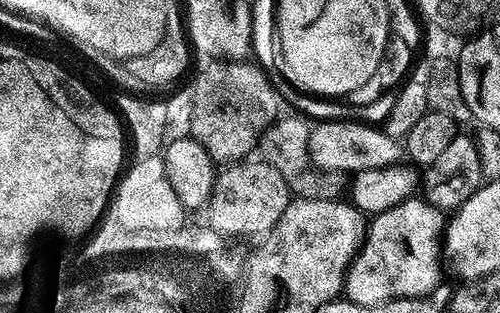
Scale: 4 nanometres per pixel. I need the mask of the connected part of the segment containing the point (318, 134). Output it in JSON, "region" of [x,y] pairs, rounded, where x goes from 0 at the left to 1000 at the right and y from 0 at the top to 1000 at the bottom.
{"region":[[[712,383],[642,390],[624,406],[618,441],[618,514],[642,550],[712,550],[756,543],[800,521],[806,466],[796,444],[774,435],[768,412]]]}

